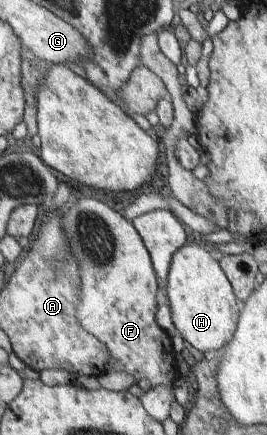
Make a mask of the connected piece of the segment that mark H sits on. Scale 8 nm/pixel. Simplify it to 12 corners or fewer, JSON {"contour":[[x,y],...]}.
{"contour":[[183,246],[164,284],[177,332],[220,353],[240,312],[218,256]]}

